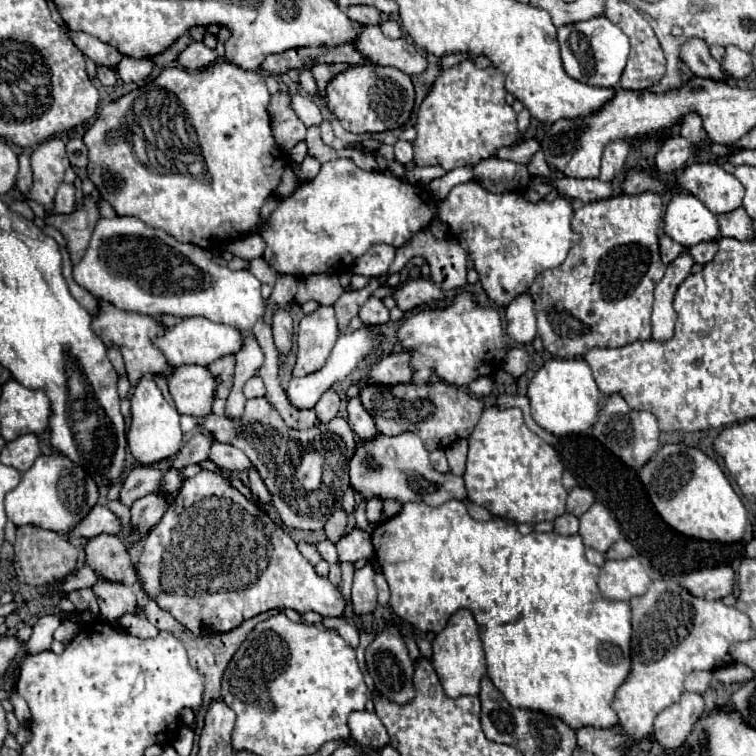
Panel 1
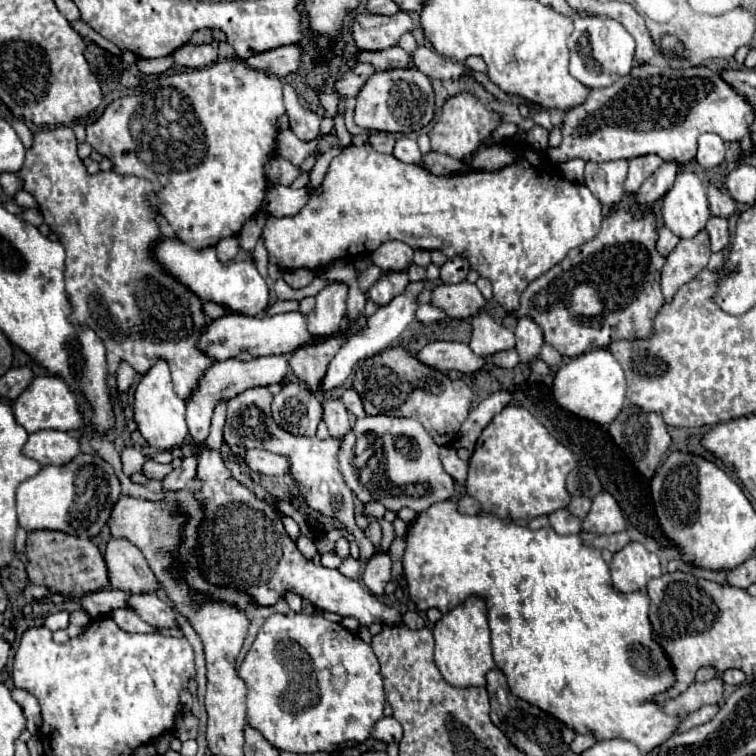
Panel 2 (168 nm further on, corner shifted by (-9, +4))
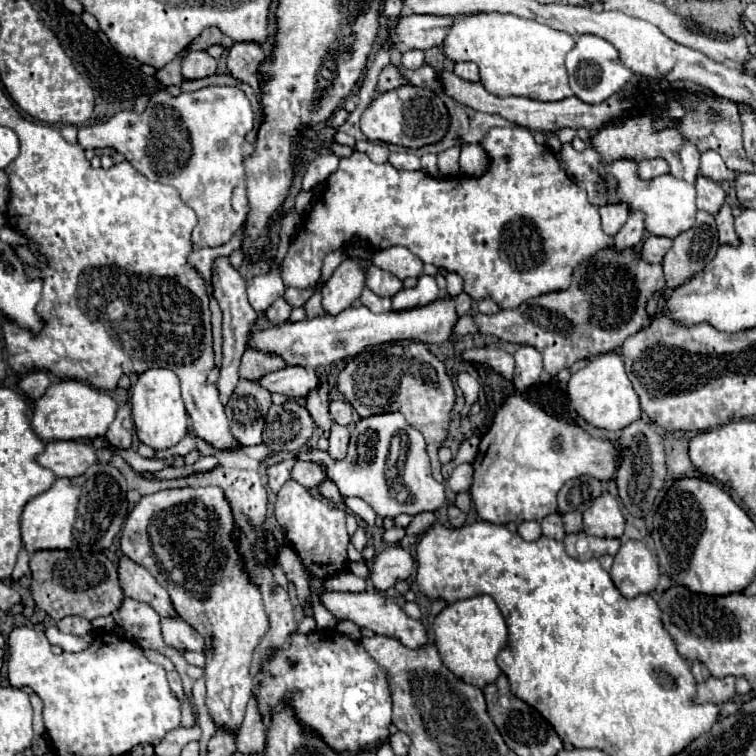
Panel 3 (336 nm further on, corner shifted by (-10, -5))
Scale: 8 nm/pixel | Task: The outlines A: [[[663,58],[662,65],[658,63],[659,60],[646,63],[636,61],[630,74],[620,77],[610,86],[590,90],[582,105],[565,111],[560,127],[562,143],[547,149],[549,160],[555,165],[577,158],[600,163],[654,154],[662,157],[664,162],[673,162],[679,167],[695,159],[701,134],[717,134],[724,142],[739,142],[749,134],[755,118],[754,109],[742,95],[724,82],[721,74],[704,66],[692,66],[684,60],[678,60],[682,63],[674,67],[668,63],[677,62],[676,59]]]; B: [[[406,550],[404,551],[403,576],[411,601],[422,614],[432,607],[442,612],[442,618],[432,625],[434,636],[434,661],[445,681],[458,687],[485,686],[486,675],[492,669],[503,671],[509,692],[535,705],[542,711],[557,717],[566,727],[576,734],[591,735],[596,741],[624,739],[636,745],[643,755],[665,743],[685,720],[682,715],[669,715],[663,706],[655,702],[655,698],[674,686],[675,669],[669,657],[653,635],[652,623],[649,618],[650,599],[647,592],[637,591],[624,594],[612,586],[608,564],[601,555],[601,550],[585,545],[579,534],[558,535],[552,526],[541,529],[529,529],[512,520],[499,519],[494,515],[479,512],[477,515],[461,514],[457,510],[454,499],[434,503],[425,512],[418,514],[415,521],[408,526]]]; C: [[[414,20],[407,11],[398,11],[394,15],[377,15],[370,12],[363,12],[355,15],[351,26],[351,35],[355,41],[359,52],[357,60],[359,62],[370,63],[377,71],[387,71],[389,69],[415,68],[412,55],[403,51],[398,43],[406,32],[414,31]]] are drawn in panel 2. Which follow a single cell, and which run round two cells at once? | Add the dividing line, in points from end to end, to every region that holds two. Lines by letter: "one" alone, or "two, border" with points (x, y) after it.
A: one
B: two, border (442, 614), (470, 594), (477, 594), (487, 608), (489, 647), (495, 667)
C: two, border (397, 45), (372, 51), (359, 51)

